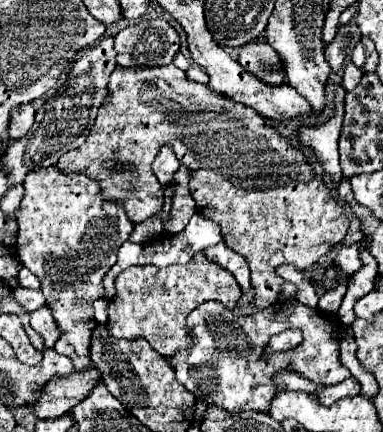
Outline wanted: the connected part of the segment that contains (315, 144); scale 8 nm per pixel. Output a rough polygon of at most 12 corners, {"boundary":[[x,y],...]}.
{"boundary":[[344,87],[336,89],[330,123],[302,127],[300,139],[340,183],[338,137],[342,129]]}

